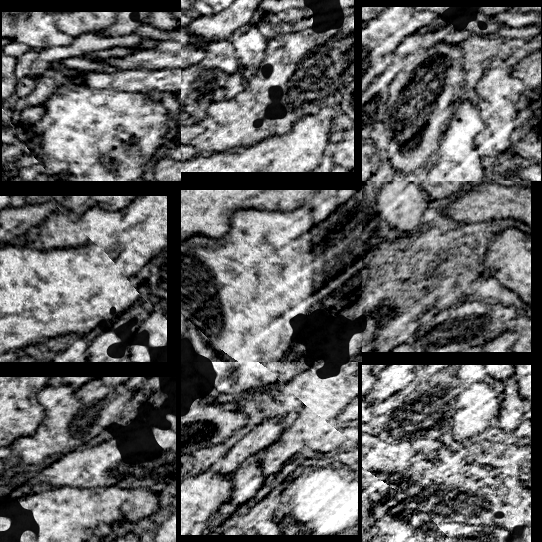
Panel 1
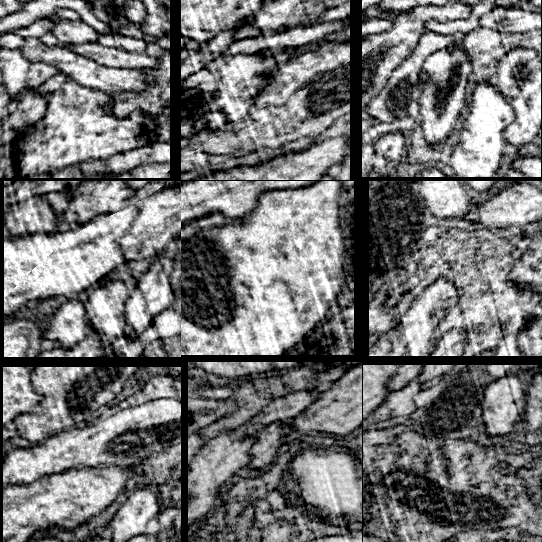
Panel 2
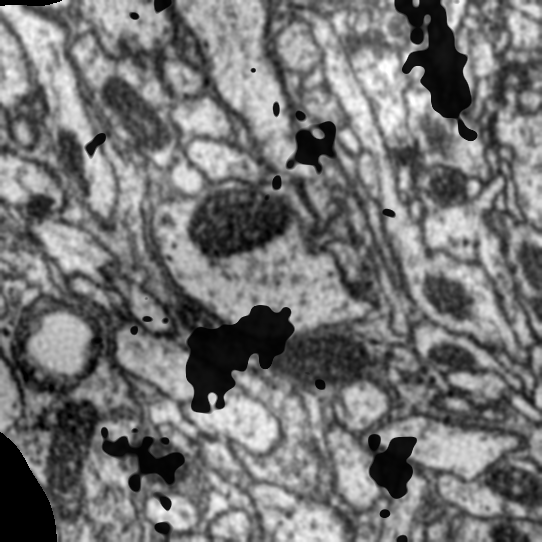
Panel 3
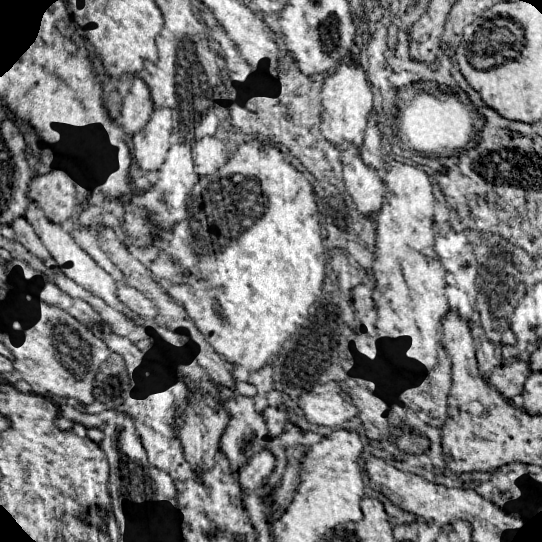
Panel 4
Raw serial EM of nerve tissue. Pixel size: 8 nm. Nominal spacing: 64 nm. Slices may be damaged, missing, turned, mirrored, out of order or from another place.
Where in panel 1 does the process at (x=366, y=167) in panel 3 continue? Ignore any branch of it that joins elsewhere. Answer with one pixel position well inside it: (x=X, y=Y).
(x=167, y=171)

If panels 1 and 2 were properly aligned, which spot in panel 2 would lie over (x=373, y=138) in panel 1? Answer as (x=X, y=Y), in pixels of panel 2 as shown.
(x=403, y=123)

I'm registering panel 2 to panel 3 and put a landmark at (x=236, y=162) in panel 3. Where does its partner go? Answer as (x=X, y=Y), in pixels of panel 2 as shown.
(x=152, y=270)

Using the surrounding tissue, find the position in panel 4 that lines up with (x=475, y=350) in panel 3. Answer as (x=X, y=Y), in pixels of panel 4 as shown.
(x=231, y=460)

